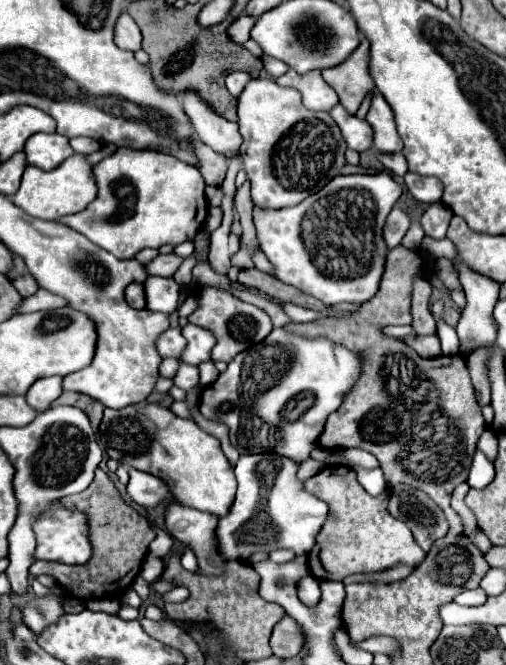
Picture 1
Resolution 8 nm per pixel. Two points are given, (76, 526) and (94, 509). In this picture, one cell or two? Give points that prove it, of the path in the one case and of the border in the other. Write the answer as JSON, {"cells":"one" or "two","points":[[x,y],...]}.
{"cells":"two","points":[[35,560],[58,561],[70,565],[85,564],[91,558],[92,545],[88,538],[87,516],[78,511],[62,508],[59,501]]}

